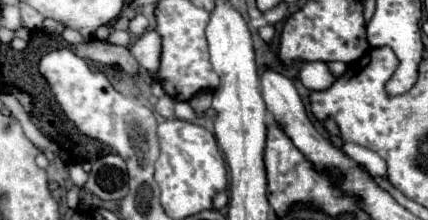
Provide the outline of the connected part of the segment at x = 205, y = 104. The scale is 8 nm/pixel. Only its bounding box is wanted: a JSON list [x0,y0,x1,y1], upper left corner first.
[189,91,211,113]

